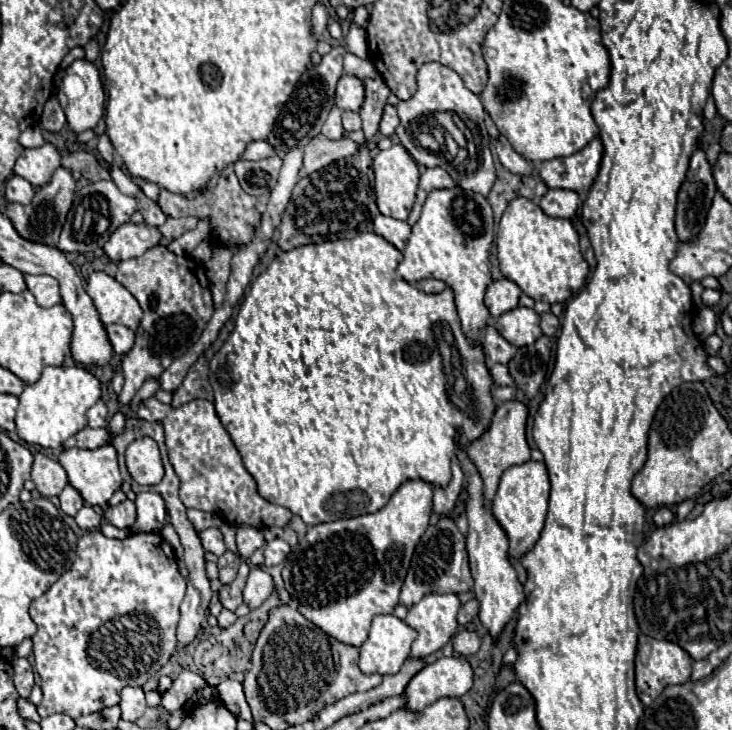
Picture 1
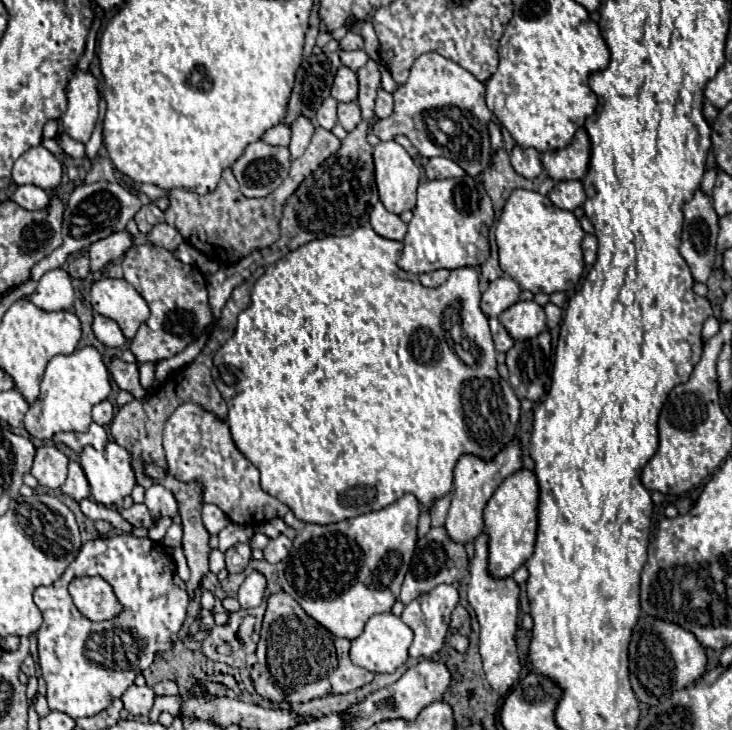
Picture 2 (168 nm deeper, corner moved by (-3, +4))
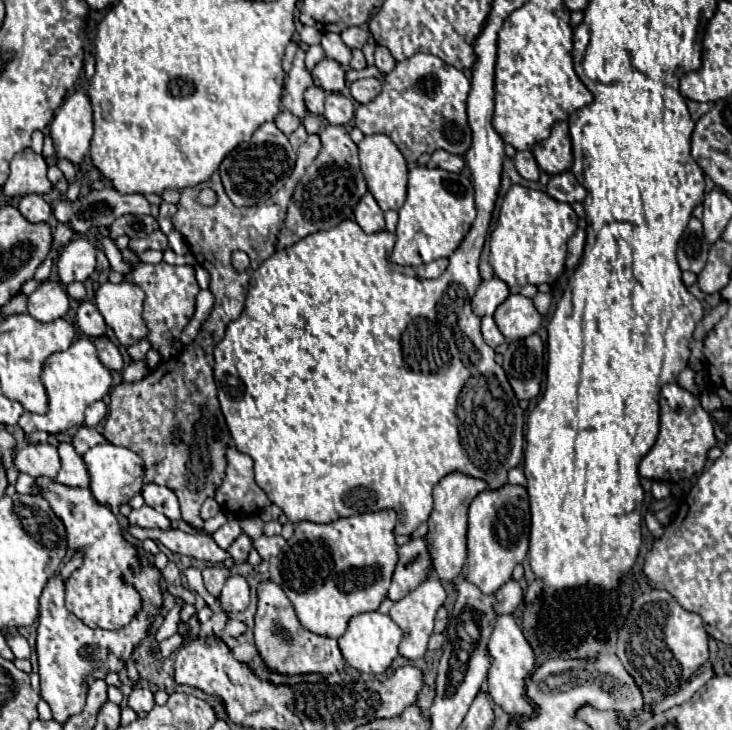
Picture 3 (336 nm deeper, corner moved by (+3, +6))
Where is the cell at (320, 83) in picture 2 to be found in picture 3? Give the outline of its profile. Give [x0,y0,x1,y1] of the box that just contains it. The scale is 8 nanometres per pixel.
[341,28,369,48]

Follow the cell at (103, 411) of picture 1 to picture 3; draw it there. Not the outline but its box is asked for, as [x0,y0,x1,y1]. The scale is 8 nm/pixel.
[85,402,107,426]

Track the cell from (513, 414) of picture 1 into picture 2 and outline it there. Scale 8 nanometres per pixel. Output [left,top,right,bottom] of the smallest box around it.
[445,436,523,544]

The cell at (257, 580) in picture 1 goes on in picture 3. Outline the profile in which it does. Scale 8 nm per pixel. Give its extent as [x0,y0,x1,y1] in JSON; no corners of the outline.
[219,576,249,614]

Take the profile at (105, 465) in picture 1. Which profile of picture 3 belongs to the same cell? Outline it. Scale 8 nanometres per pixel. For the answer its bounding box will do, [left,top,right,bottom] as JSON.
[83,444,145,510]

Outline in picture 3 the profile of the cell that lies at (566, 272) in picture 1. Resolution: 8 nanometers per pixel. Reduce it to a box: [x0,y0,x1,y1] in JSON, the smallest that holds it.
[489,186,577,286]

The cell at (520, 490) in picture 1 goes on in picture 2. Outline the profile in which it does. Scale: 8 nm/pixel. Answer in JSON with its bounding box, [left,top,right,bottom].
[485,468,539,578]

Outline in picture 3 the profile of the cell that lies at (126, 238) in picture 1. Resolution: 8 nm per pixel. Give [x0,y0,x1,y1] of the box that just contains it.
[57,238,95,286]

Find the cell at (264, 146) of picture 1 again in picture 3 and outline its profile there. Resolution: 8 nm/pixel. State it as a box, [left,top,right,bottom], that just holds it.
[275,110,301,136]

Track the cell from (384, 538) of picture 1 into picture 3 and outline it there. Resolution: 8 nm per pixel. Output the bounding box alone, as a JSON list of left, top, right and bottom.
[279,510,397,638]

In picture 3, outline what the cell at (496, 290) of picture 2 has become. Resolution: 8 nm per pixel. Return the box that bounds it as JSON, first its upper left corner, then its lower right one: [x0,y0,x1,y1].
[471,276,509,316]

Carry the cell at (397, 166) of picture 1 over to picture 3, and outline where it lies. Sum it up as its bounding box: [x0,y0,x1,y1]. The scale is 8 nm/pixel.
[357,134,409,210]

